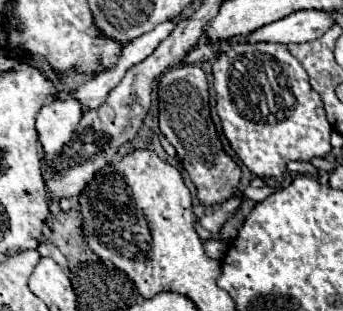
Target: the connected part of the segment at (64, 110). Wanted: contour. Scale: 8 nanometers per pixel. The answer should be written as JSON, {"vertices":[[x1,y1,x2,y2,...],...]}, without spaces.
{"vertices":[[55,98,47,106,43,106,37,114,37,132,45,150,45,162,51,164,59,150,71,140,79,118,83,114,83,106,75,102,75,98]]}

